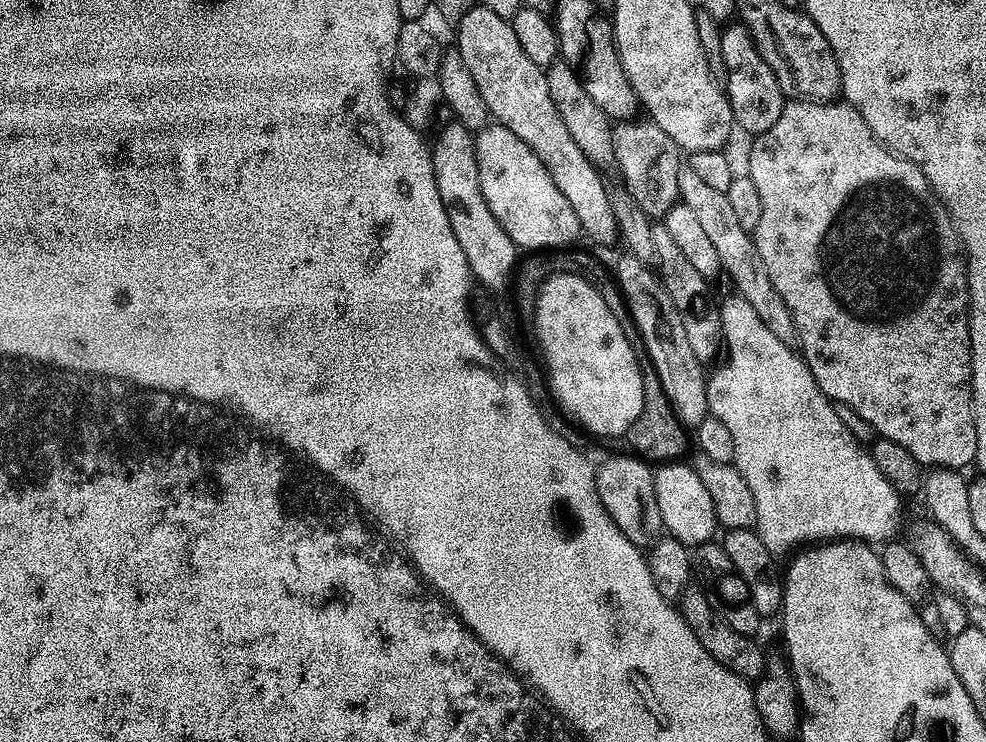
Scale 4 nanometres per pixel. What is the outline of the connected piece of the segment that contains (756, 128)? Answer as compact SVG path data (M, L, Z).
M733 22L729 28L725 27L721 31L720 41L722 42L722 62L726 73L726 91L735 127L739 131L741 128L742 131L749 132L749 137L755 138L766 130L770 130L774 126L774 122L778 122L778 114L782 114L786 97L778 86L778 78L774 78L774 70L770 70L770 66L766 66L762 54L756 48L755 42L752 41L752 35L743 24Z

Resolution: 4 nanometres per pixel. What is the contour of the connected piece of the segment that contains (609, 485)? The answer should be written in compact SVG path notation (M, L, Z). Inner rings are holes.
M612 456L596 468L596 489L602 506L614 518L618 530L637 546L651 546L661 535L664 523L658 514L658 498L654 498L654 472L636 456Z

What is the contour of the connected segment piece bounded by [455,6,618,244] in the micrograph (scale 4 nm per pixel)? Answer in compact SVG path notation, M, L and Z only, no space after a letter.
M473 6L459 20L455 47L474 78L474 86L478 86L478 94L482 94L482 102L486 102L489 117L518 134L518 138L538 154L538 162L546 166L550 178L554 178L554 186L562 190L566 202L570 202L574 214L578 214L580 230L585 237L588 235L596 244L617 243L618 229L610 206L610 188L600 177L603 176L601 169L592 164L590 158L578 150L578 142L570 138L570 130L566 130L566 122L562 122L562 114L558 114L558 106L554 106L554 98L550 98L545 69L526 58L526 50L522 50L511 23L494 14L494 10Z

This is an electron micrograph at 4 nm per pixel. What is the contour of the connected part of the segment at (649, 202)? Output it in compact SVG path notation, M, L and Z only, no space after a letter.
M620 122L615 125L612 141L615 144L616 164L624 174L623 187L632 195L634 202L642 206L646 215L663 218L680 200L678 178L682 167L682 149L657 124L636 123Z

